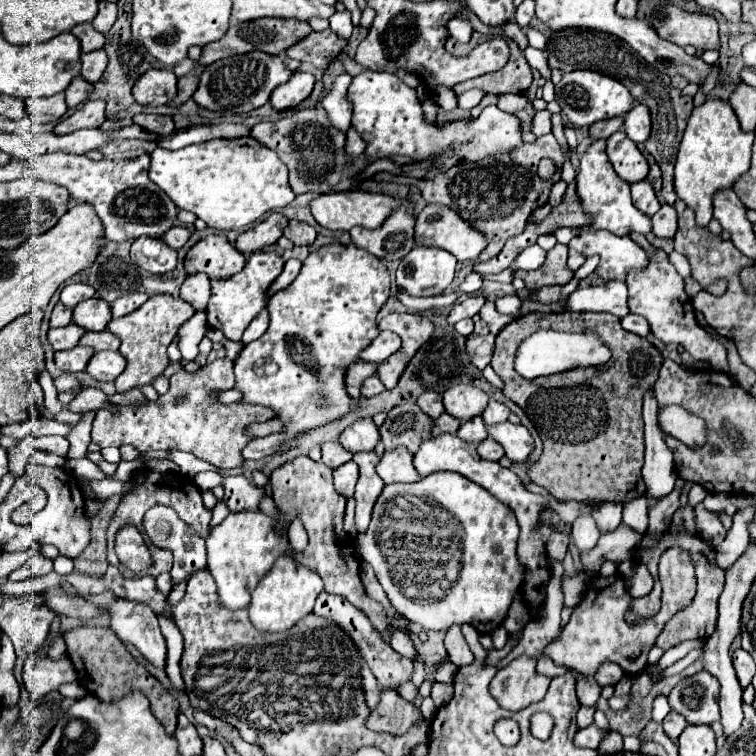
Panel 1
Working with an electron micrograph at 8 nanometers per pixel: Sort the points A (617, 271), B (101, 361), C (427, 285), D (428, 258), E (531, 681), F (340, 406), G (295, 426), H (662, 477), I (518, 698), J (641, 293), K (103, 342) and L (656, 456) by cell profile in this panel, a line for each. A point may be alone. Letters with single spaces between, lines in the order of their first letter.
A
B
C D
E I
F G
H L
J
K

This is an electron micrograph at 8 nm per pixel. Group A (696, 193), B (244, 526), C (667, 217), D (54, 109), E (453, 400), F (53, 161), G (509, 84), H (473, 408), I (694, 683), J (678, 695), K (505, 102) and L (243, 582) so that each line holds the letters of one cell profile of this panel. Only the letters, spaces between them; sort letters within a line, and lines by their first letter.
A
B L
C
D
E H
F
G
I J
K

